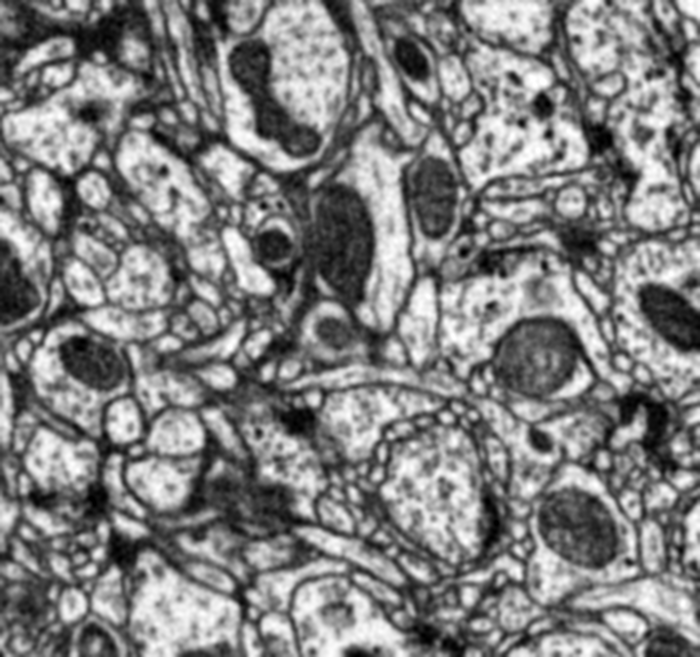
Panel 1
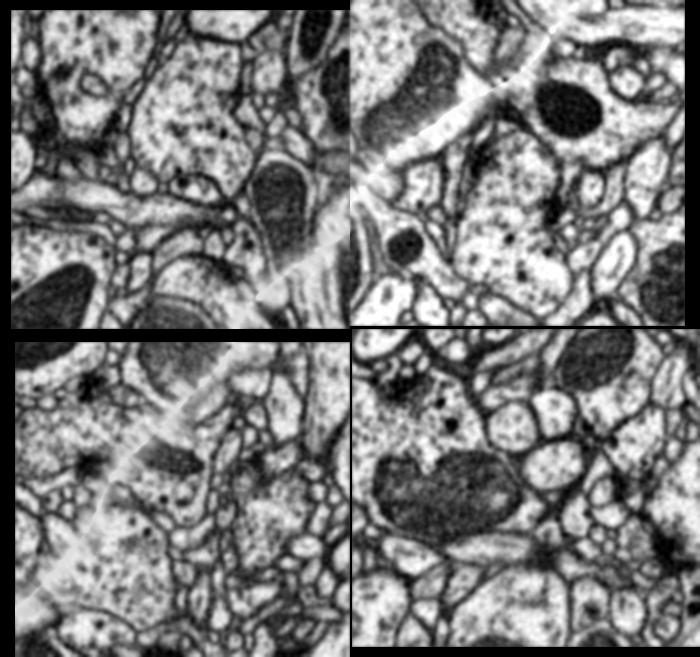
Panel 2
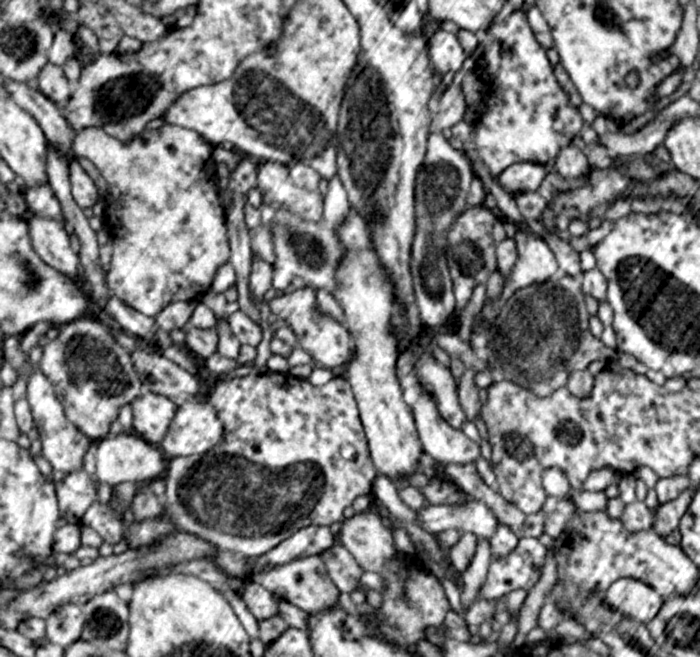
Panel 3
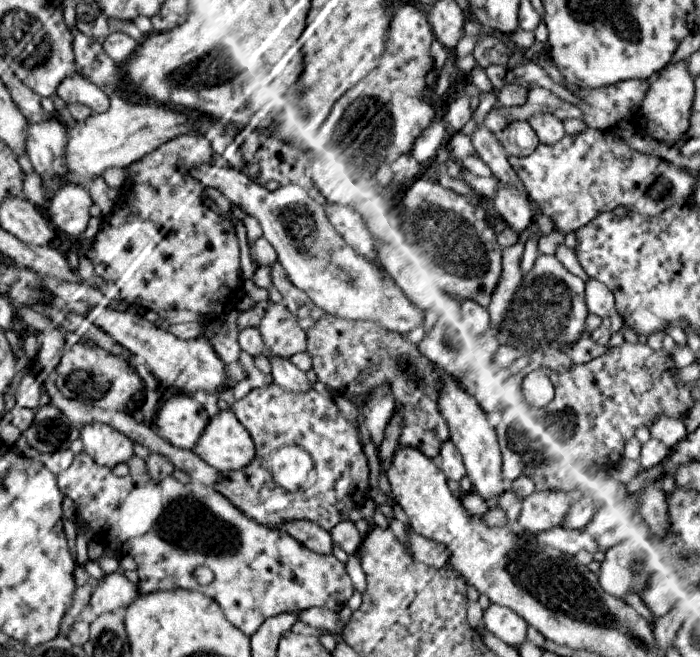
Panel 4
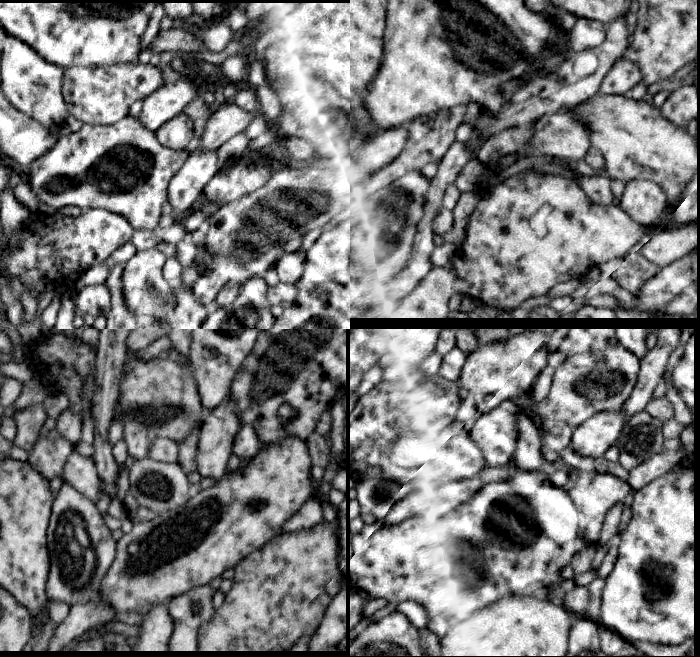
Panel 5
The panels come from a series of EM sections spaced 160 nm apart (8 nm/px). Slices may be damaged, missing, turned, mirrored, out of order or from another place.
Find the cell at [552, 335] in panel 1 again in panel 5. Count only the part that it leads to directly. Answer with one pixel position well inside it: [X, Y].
[146, 292]

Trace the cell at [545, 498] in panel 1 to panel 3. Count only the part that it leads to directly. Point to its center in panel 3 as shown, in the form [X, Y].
[594, 552]

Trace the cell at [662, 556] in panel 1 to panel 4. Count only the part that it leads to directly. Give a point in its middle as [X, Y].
[699, 477]

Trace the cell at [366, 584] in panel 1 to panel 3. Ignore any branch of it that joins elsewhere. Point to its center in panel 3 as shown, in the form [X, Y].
[343, 567]

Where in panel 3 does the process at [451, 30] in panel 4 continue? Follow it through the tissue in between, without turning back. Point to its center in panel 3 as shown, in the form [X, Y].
[447, 52]

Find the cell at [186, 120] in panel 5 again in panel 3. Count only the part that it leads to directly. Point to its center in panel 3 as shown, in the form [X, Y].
[524, 176]

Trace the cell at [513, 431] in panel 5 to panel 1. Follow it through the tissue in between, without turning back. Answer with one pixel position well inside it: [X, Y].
[126, 426]

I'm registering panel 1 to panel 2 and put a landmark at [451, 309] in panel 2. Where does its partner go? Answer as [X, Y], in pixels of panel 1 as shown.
[227, 306]

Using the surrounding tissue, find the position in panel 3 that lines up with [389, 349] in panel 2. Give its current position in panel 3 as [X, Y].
[306, 354]

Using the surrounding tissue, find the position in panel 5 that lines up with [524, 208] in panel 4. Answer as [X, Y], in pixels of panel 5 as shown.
[174, 202]

